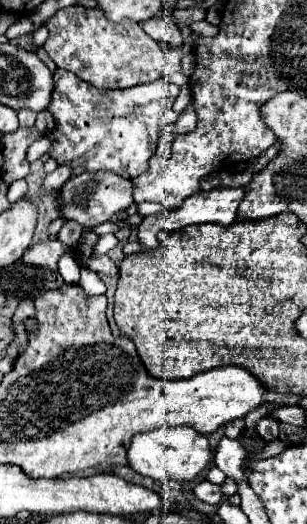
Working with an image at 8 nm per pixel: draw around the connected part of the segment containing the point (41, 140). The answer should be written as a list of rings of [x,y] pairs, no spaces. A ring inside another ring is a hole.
[[[40,135],[30,147],[28,147],[28,161],[32,163],[32,161],[36,161],[36,159],[40,159],[48,149],[52,147],[52,139],[48,137],[48,135]]]

